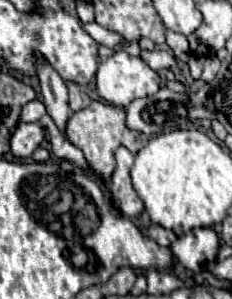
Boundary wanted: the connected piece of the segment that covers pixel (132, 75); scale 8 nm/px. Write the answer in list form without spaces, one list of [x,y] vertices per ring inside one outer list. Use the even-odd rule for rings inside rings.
[[[115,52],[97,70],[97,94],[113,106],[127,106],[135,98],[153,96],[161,78],[139,56]]]

